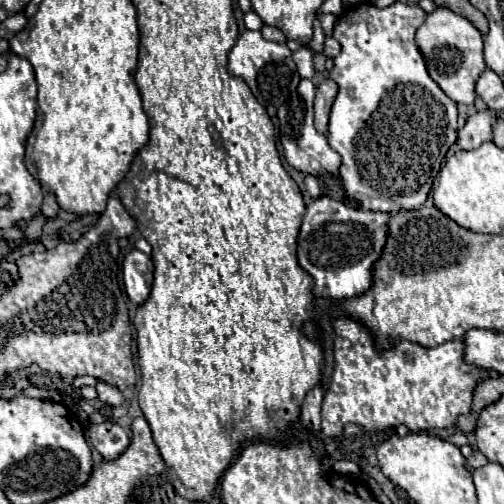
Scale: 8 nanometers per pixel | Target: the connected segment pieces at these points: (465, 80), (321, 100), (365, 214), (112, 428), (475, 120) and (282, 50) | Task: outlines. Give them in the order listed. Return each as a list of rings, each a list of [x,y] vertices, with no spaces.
[[[436,8],[418,28],[416,46],[424,56],[430,78],[444,90],[444,94],[456,104],[472,104],[476,98],[476,80],[486,70],[482,56],[482,34],[476,26],[448,8]]]
[[[330,78],[318,86],[316,100],[314,100],[314,124],[316,124],[316,130],[322,134],[326,134],[328,130],[328,116],[336,94],[338,94],[338,84]]]
[[[320,196],[306,208],[298,236],[298,262],[314,278],[316,296],[346,300],[372,286],[372,268],[384,250],[390,218],[392,214],[354,208],[330,196]]]
[[[112,422],[92,424],[88,428],[88,442],[100,452],[104,460],[116,460],[130,444],[128,434],[122,430],[122,426]]]
[[[482,110],[468,118],[466,126],[458,132],[458,146],[462,150],[478,148],[482,142],[492,140],[492,124],[500,118],[494,110]]]
[[[246,30],[234,44],[234,48],[228,54],[228,72],[232,76],[242,78],[248,88],[252,90],[252,94],[256,96],[256,100],[262,106],[282,106],[288,96],[296,90],[300,76],[296,72],[296,64],[292,60],[292,52],[286,44],[278,44],[278,42],[268,42],[262,38],[260,32],[250,32]]]

